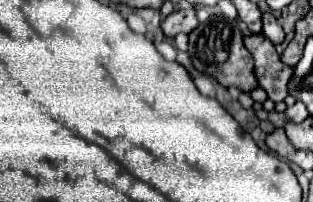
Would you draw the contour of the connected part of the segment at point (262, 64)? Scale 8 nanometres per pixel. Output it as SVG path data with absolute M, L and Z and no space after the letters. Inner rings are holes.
M252 34L244 38L244 46L254 58L254 74L258 84L266 90L268 98L280 102L288 96L288 82L292 78L292 68L280 62L274 44L264 38L264 34Z

